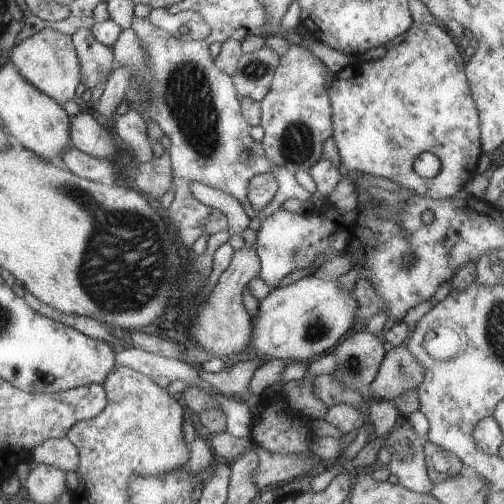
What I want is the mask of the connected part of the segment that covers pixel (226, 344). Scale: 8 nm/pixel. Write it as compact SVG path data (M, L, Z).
M254 246L244 247L233 254L230 266L221 274L216 286L211 290L206 302L202 304L200 312L194 319L190 338L202 346L214 358L221 357L226 359L230 354L244 354L250 342L253 322L250 315L242 303L242 290L246 288L252 278L260 274L260 261L257 257Z

